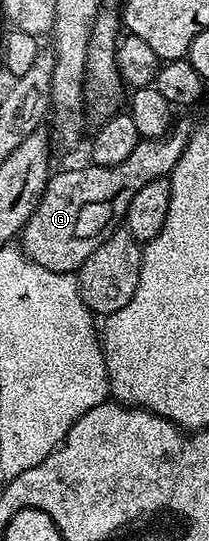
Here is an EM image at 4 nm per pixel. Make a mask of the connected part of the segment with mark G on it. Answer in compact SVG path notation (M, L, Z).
M175 125L161 139L140 138L137 149L133 149L133 153L129 153L129 157L121 161L121 165L112 167L86 165L87 167L75 167L72 171L56 170L47 183L43 198L36 205L35 211L21 232L23 254L45 269L78 272L79 266L93 254L93 249L97 249L97 245L105 242L114 231L120 230L127 217L129 201L133 201L137 189L141 189L141 185L149 185L149 181L166 179L170 176L171 170L177 165L181 153L187 147L188 138L188 128Z

